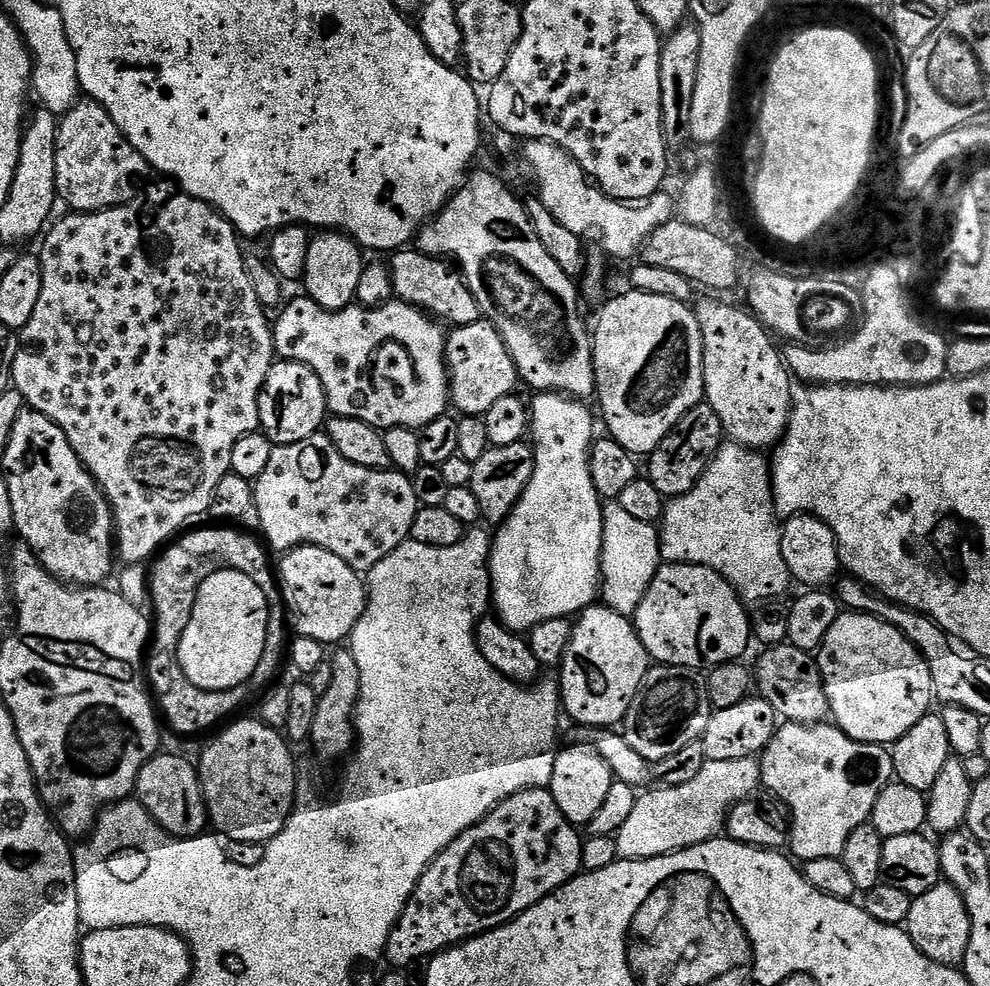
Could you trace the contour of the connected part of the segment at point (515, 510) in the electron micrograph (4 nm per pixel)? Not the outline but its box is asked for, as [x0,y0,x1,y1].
[488,392,604,634]

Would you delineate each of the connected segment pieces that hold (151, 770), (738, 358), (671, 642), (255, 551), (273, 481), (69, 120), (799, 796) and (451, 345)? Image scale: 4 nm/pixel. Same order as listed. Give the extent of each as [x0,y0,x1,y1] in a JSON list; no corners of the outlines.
[[135,754,210,838],[695,300,794,450],[634,563,750,670],[150,526,278,620],[252,434,418,574],[56,98,150,212],[759,722,894,862],[444,318,517,418]]

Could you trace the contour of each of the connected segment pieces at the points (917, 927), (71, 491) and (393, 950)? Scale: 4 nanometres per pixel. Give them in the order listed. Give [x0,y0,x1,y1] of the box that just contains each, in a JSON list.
[[906,882,970,965],[2,410,114,587],[383,788,582,970]]

